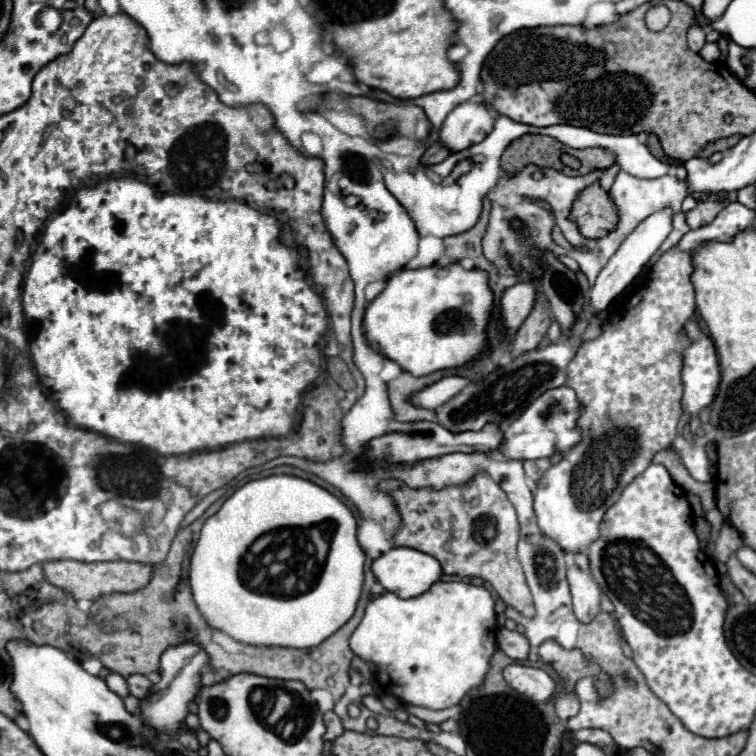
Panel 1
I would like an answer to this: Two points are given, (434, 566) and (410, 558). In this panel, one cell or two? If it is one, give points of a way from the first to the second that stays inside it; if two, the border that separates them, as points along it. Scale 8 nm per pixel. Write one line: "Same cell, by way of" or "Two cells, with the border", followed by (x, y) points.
Same cell, by way of (420, 570)

